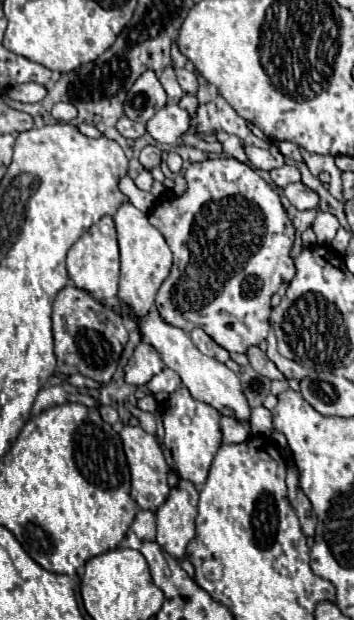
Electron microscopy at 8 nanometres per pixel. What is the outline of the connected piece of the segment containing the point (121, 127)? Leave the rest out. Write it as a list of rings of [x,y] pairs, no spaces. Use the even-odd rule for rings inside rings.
[[[122,116],[116,124],[118,132],[124,136],[124,138],[140,138],[146,134],[146,126],[142,122],[136,122],[136,120],[130,120],[126,116]]]

